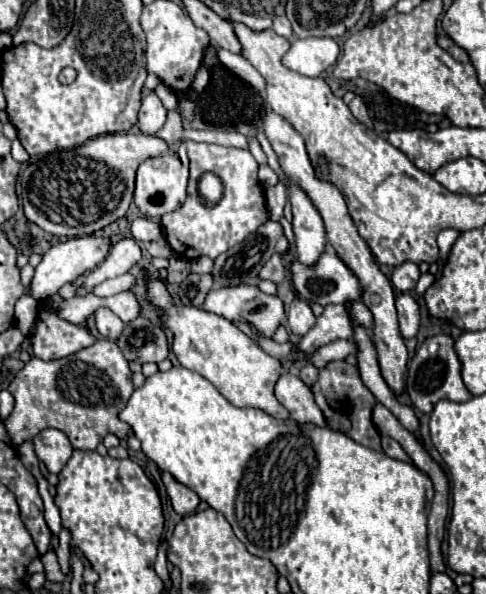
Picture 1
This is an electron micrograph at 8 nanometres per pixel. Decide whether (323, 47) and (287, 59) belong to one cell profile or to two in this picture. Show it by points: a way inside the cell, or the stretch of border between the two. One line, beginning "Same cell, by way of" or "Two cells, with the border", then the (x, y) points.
Same cell, by way of (305, 53)

